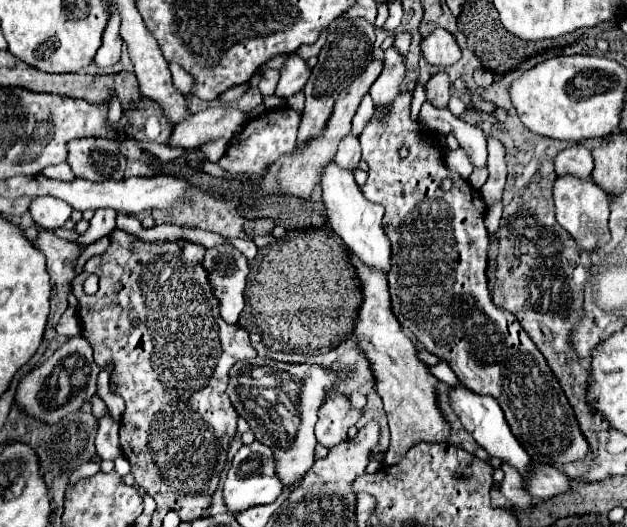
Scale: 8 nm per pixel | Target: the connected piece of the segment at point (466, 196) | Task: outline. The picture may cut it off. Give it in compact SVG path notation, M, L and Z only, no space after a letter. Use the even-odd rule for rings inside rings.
M397 97L389 111L391 115L387 117L387 127L379 127L377 119L373 117L359 137L363 161L369 165L369 177L363 185L363 195L369 201L385 207L383 227L393 247L393 267L387 275L393 313L399 323L425 345L429 353L437 355L455 371L467 389L479 395L491 395L499 401L513 435L531 459L585 459L589 455L589 443L583 437L579 421L575 421L575 413L557 377L549 369L547 359L543 353L539 353L531 337L527 337L525 329L519 325L519 319L515 319L513 313L495 307L491 301L487 289L489 233L483 223L487 213L483 197L479 197L479 191L473 189L465 179L445 167L445 157L439 143L429 139L427 129L409 119L409 105L411 97ZM401 145L407 145L409 149L405 159L399 157ZM445 177L451 177L453 181L449 191L441 189L441 181Z

